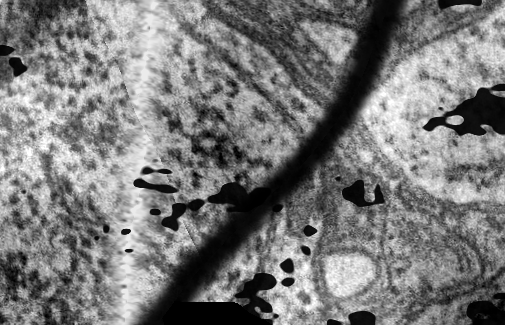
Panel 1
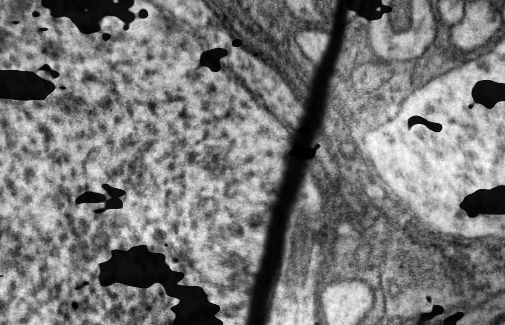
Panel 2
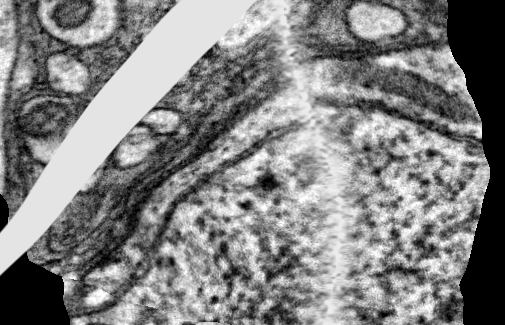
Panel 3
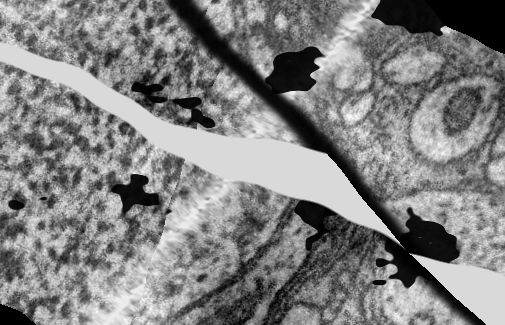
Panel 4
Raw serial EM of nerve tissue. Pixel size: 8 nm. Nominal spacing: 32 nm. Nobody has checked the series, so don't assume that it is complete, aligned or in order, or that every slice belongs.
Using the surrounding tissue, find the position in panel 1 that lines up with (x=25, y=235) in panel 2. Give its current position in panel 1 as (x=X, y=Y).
(x=42, y=274)

